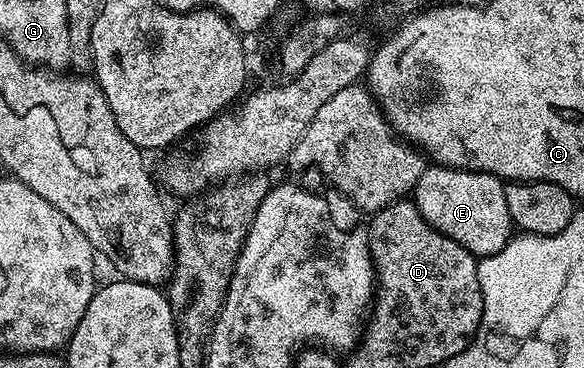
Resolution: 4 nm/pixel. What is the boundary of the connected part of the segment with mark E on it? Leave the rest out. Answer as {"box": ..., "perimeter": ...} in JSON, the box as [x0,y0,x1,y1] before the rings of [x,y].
{"box":[413,165,513,257],"perimeter":[[[429,165],[421,173],[421,181],[417,181],[413,201],[433,229],[460,243],[470,255],[482,257],[497,253],[513,237],[509,205],[505,205],[505,183],[496,175]]]}

